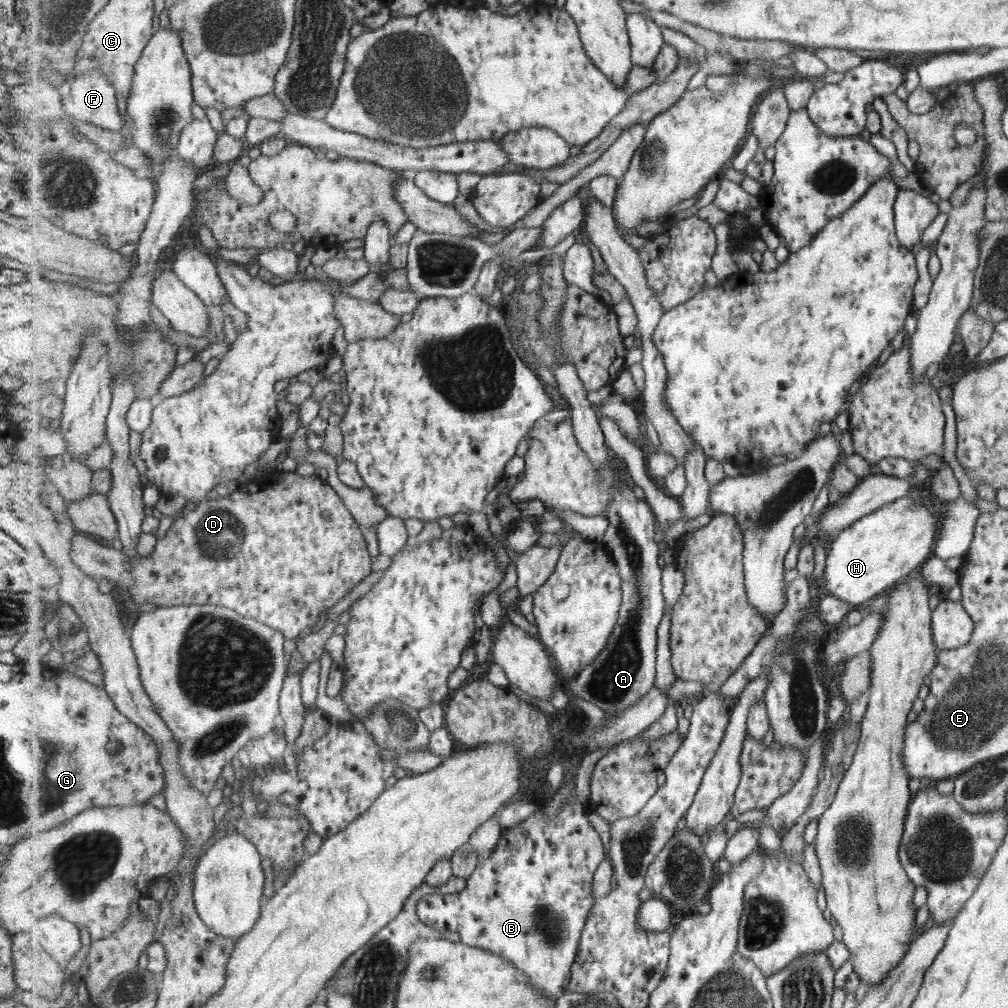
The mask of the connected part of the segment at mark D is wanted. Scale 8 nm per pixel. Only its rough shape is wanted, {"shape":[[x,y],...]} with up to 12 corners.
{"shape":[[267,472],[130,559],[71,558],[133,600],[311,631],[371,574],[344,498]]}

